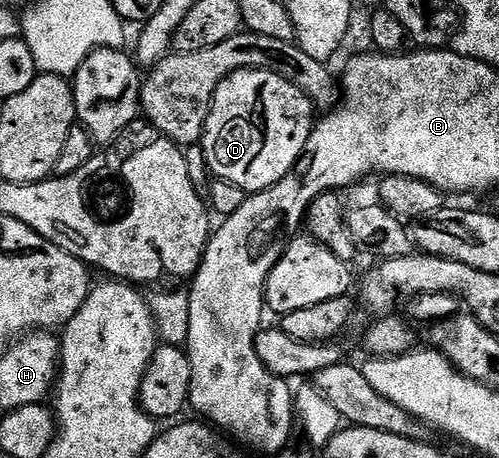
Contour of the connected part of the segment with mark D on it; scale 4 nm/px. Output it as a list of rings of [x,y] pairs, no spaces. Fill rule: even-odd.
[[[236,71],[228,75],[226,79],[221,82],[219,89],[215,89],[215,97],[213,98],[211,109],[209,110],[209,116],[205,122],[205,133],[203,136],[205,160],[207,161],[210,172],[212,172],[216,178],[231,181],[231,185],[239,185],[239,189],[243,189],[247,193],[262,191],[271,185],[275,185],[283,177],[287,177],[289,170],[299,161],[299,157],[307,145],[307,137],[312,133],[314,126],[315,108],[313,102],[291,81],[279,77],[274,71]]]

